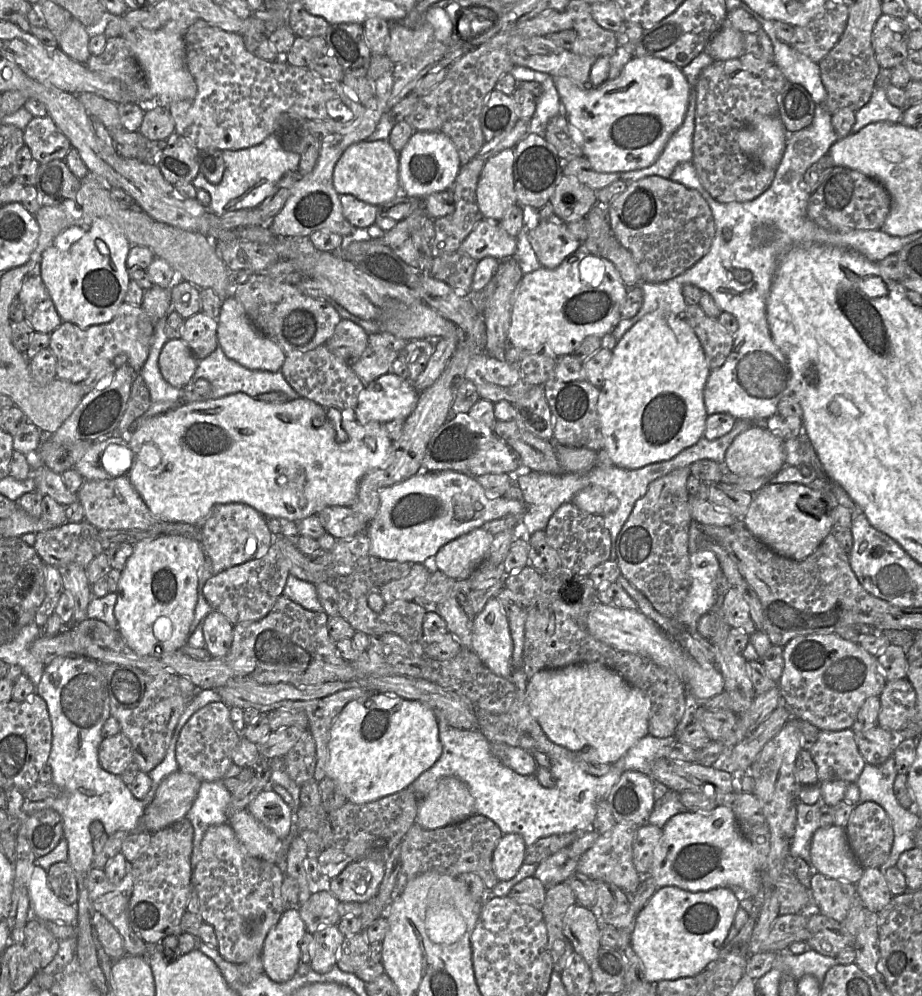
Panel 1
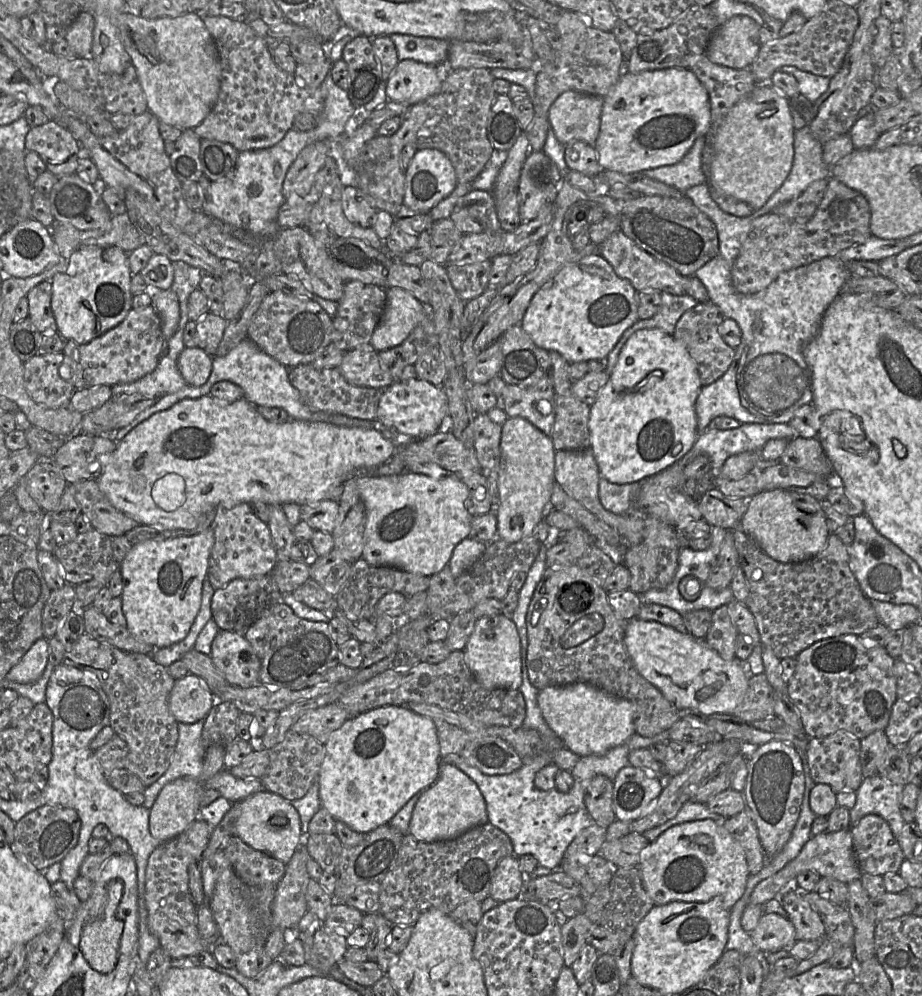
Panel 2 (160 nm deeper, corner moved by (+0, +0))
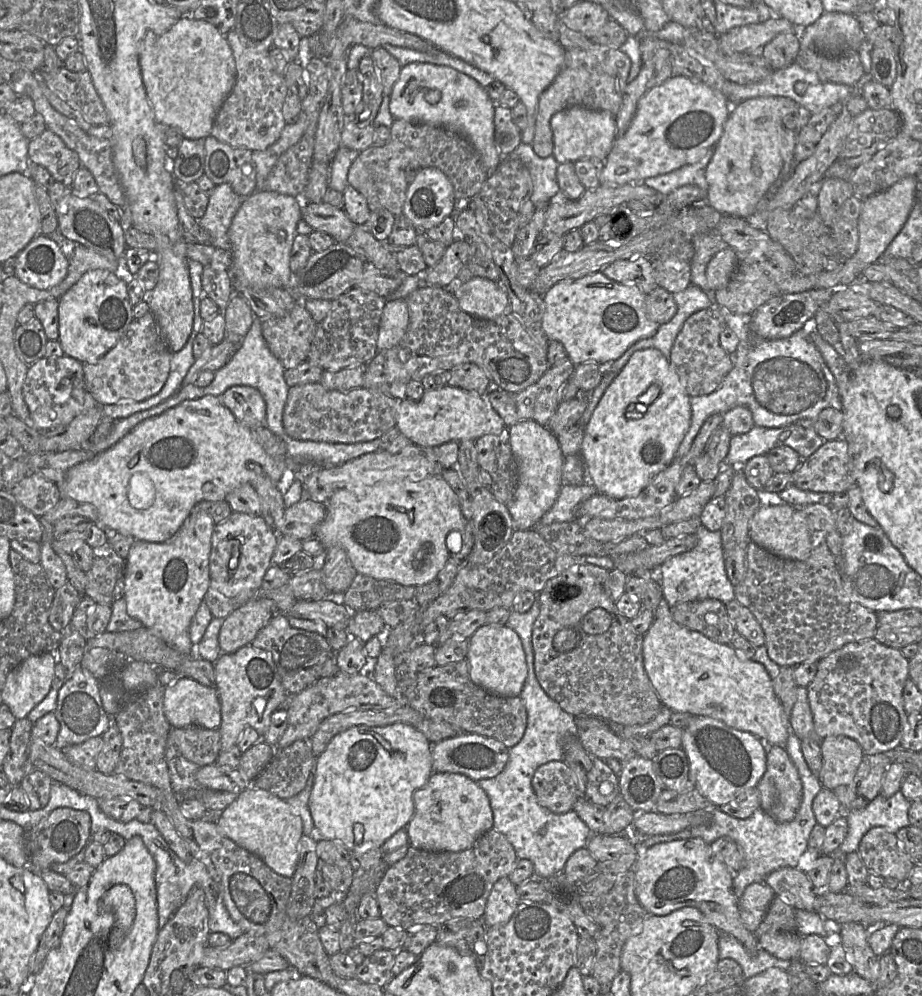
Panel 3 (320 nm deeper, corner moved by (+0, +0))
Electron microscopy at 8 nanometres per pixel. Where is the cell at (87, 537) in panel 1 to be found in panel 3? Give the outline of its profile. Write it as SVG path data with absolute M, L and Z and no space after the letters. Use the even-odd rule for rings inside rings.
M106 542L93 548L93 564L85 574L85 595L97 604L112 606L114 586L125 575L125 559Z

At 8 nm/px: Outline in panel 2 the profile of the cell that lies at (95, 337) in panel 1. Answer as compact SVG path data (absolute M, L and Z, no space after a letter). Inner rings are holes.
M150 305L145 308L132 308L120 324L87 344L66 341L62 353L64 362L72 368L69 381L76 390L81 390L97 385L112 387L141 379L157 367L164 353L164 344L160 318Z

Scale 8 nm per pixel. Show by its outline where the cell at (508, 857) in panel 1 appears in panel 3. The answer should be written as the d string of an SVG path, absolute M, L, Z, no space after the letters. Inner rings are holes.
M508 876L493 886L487 900L483 920L486 928L506 924L520 903L515 886Z

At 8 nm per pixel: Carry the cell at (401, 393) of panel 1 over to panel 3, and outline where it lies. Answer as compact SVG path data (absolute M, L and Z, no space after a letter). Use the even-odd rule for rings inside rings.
M446 385L437 390L424 392L418 401L408 398L399 401L396 426L399 432L411 443L435 448L451 441L476 441L488 434L500 434L505 423L502 417L491 407L485 395L474 391Z

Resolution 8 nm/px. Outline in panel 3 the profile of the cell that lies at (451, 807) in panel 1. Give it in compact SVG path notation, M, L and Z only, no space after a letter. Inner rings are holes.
M432 773L427 784L414 793L414 815L407 825L409 844L431 852L460 852L494 826L486 792L471 778L459 773Z

